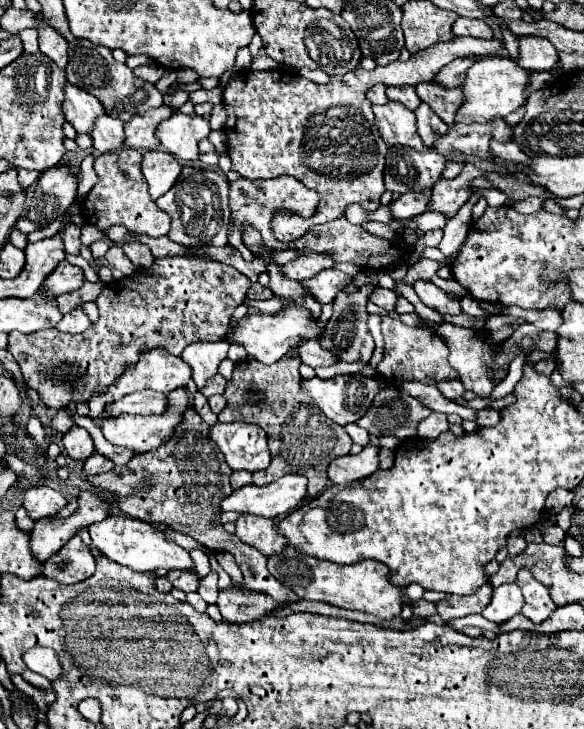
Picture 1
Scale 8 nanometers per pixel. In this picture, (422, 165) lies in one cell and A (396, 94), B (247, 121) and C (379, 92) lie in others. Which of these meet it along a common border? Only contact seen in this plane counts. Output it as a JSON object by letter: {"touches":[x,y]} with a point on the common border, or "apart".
{"A":"apart","B":{"touches":[384,169]},"C":"apart"}

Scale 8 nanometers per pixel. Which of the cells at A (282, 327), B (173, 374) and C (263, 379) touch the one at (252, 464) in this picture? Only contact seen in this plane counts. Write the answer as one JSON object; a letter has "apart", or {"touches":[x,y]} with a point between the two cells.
{"A":"apart","B":"apart","C":{"touches":[261,429]}}

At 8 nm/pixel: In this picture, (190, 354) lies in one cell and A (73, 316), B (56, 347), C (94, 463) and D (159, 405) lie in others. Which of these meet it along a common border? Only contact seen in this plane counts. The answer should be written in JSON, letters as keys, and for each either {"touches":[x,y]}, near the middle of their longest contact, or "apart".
{"A":"apart","B":{"touches":[199,341]},"C":"apart","D":"apart"}

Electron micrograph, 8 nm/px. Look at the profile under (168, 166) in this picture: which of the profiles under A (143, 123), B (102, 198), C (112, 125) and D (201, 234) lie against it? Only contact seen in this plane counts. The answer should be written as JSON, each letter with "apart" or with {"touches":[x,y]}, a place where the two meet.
{"A":{"touches":[151,149]},"B":{"touches":[144,178]},"C":"apart","D":{"touches":[171,186]}}

